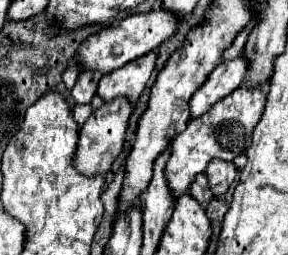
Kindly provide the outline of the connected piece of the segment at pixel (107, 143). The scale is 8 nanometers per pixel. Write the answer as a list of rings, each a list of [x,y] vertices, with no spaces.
[[[118,97],[118,101],[110,101],[110,105],[104,103],[100,109],[96,109],[86,119],[86,123],[80,127],[80,141],[78,141],[78,149],[74,155],[74,167],[80,173],[84,173],[88,177],[108,173],[110,165],[124,149],[126,129],[128,129],[128,119],[132,115],[132,109],[134,109],[134,105],[130,105],[130,101],[126,101],[124,97]]]

